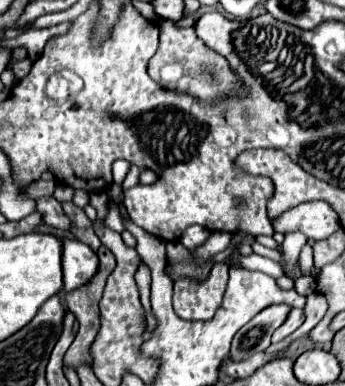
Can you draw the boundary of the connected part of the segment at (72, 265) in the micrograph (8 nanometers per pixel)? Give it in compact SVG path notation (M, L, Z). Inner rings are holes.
M62 238L62 274L64 274L64 290L76 290L80 284L86 284L98 270L98 256L80 240Z

